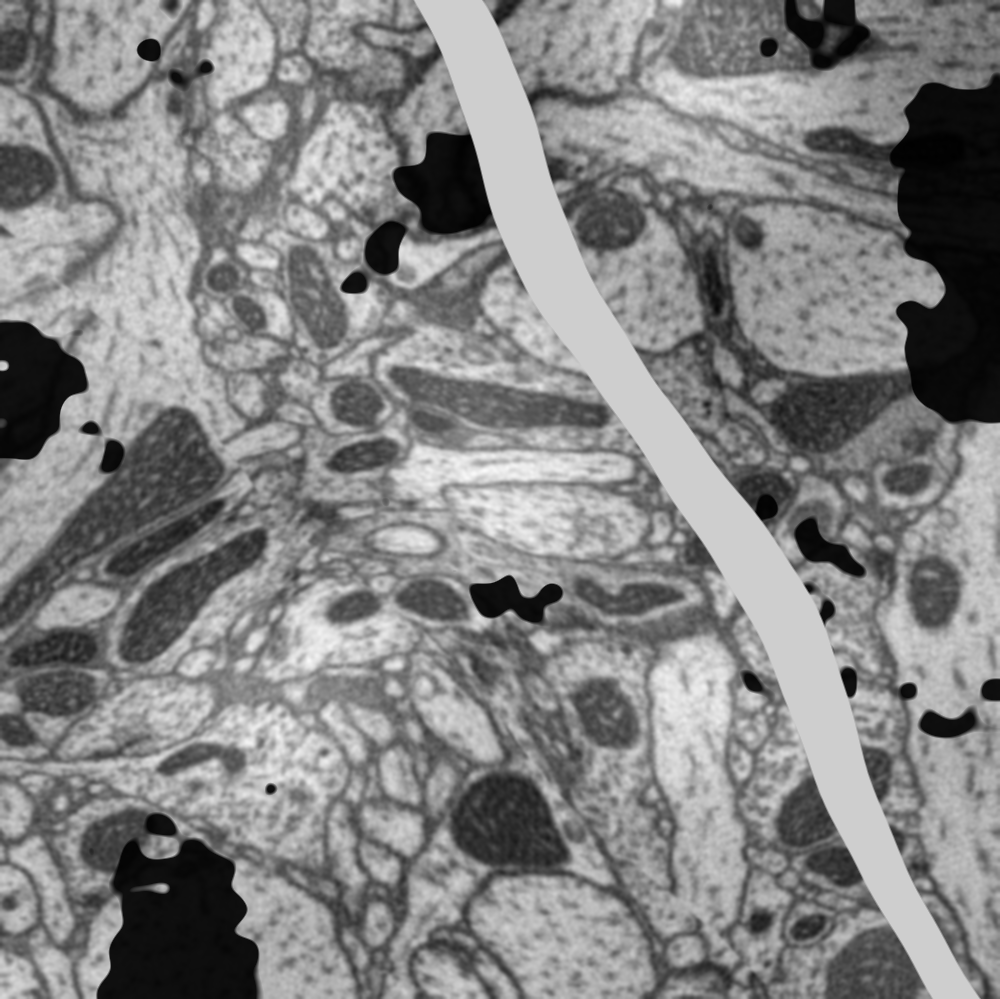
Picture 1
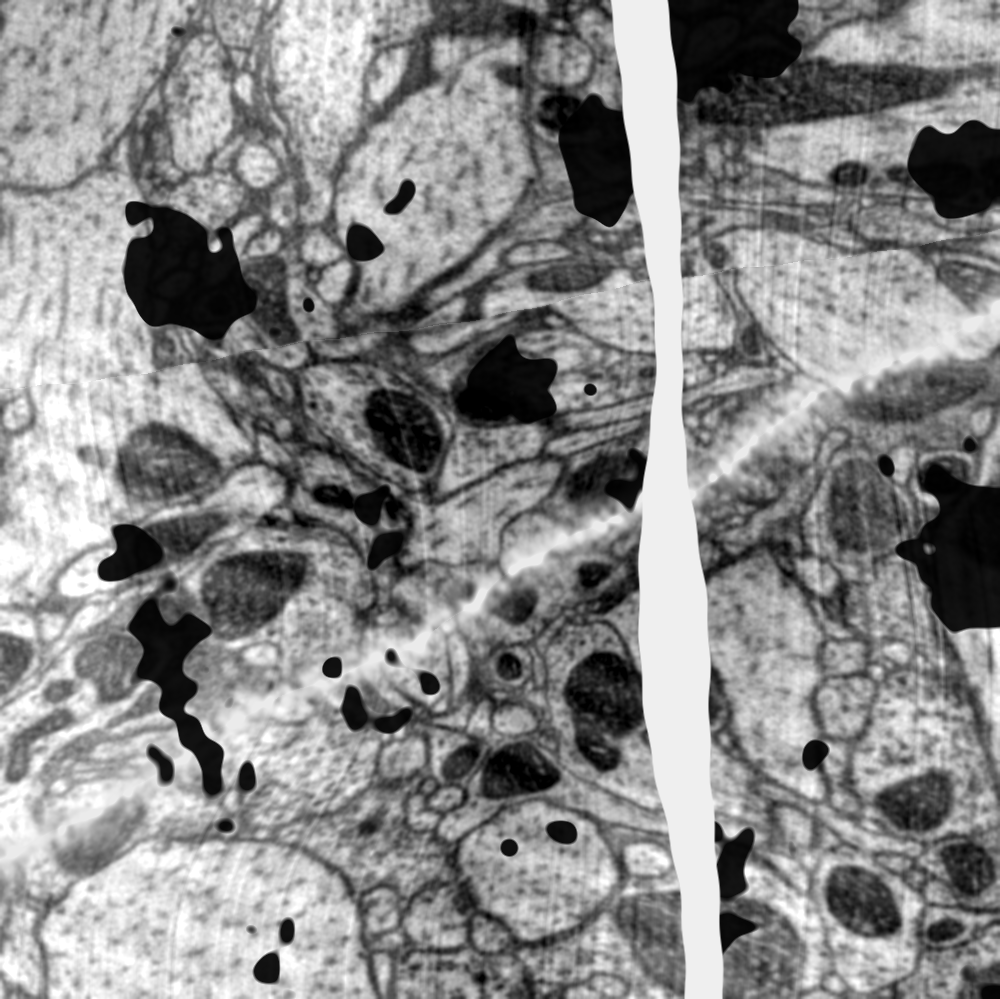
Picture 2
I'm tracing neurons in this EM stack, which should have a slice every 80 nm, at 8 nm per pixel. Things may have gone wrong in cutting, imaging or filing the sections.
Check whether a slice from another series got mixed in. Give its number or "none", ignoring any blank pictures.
none

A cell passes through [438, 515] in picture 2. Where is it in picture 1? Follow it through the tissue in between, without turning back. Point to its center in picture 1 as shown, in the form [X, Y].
[437, 465]

